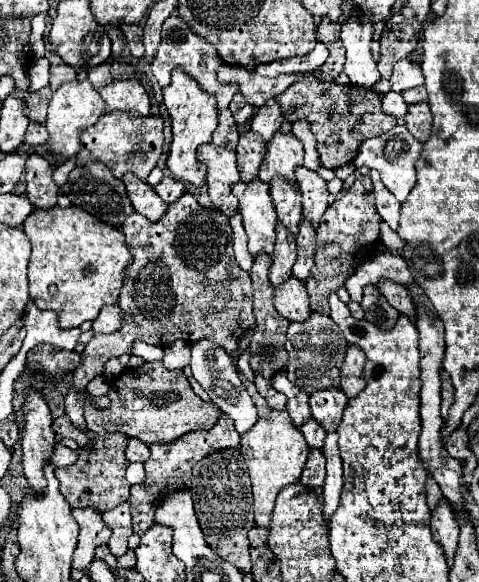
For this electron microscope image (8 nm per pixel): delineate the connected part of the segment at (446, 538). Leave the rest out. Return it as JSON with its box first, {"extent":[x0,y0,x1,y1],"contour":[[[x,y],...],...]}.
{"extent":[431,498,459,566],"contour":[[[441,498],[435,510],[431,512],[431,532],[433,538],[443,544],[447,562],[451,566],[457,550],[457,540],[459,540],[459,524],[455,520],[453,508],[449,508],[449,502],[445,502],[445,498]]]}

